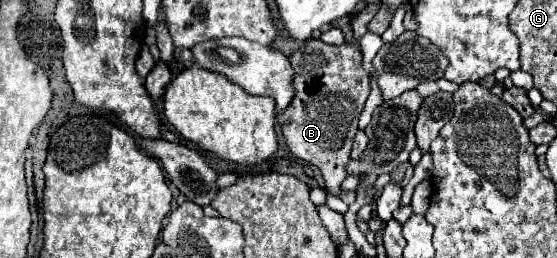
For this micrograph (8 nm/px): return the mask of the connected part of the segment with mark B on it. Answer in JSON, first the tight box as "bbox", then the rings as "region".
{"bbox":[277,40,369,194],"region":[[[307,40],[303,48],[299,48],[293,56],[291,56],[291,66],[295,70],[295,98],[291,102],[291,106],[281,112],[277,116],[277,122],[281,124],[281,132],[285,136],[285,142],[289,146],[289,150],[309,162],[315,164],[323,178],[325,178],[325,188],[331,190],[333,194],[339,194],[341,190],[341,182],[345,178],[345,166],[349,162],[349,152],[353,146],[353,138],[357,132],[357,122],[359,116],[363,112],[365,100],[369,96],[369,74],[363,70],[361,66],[361,52],[349,44],[343,46],[327,46],[321,40]]]}

